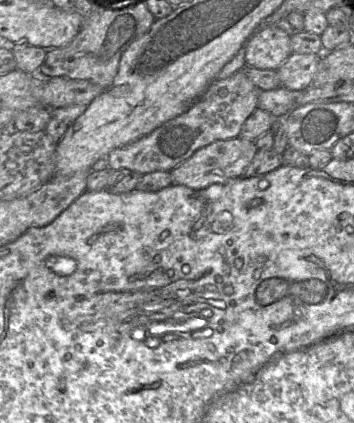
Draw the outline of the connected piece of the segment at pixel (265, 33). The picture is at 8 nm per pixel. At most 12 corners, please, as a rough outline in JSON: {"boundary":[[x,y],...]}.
{"boundary":[[276,25],[246,43],[246,65],[277,71],[292,54]]}

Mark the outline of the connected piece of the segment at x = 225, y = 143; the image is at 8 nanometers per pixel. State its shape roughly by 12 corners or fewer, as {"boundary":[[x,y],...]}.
{"boundary":[[241,137],[198,149],[172,185],[205,189],[243,177],[257,151]]}

